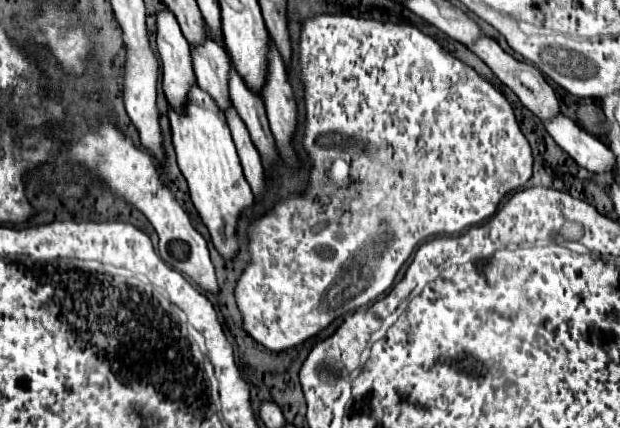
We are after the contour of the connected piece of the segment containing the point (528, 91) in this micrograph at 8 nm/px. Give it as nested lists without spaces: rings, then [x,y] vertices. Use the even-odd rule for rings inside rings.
[[[482,36],[482,38],[478,38],[476,42],[472,42],[472,44],[468,46],[468,50],[474,52],[476,56],[480,56],[480,60],[482,60],[486,66],[490,66],[490,70],[494,72],[494,76],[496,76],[504,86],[508,86],[508,88],[520,98],[520,102],[522,102],[530,112],[534,112],[540,120],[546,120],[548,116],[554,116],[554,114],[558,112],[558,100],[556,100],[556,96],[554,96],[554,90],[552,90],[550,84],[542,78],[542,74],[540,74],[538,68],[534,68],[532,64],[526,64],[526,62],[520,62],[520,60],[512,58],[510,54],[506,54],[506,52],[498,46],[496,40],[492,40],[492,38],[488,38],[488,36]]]

